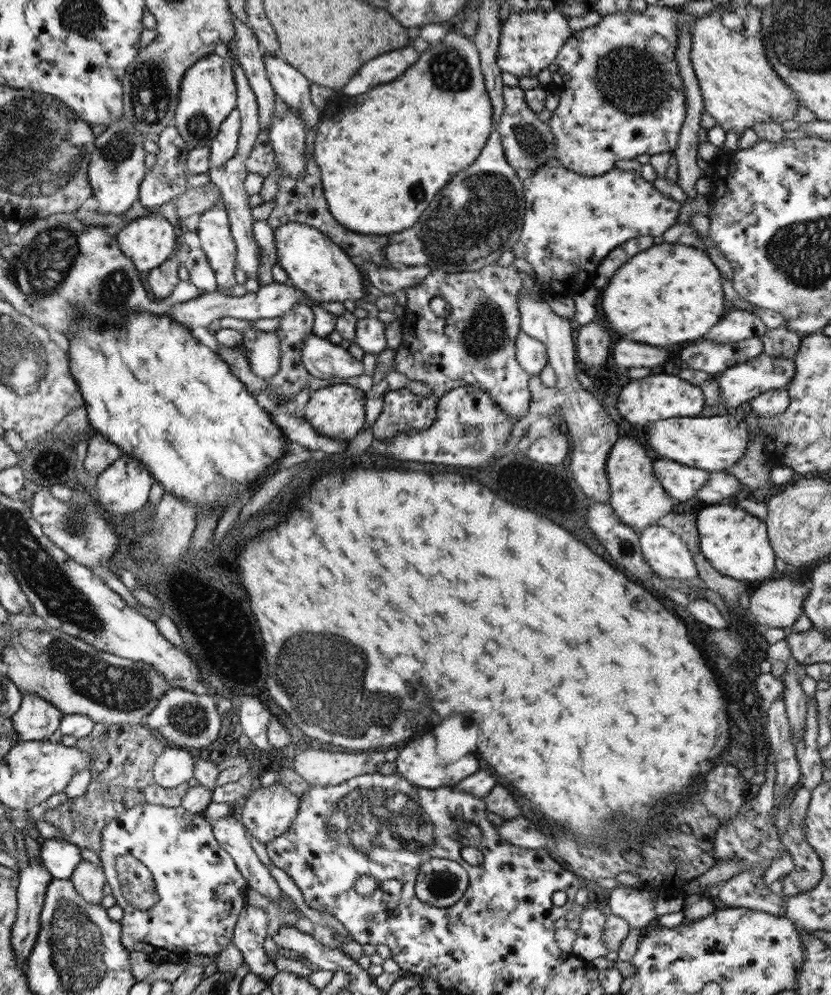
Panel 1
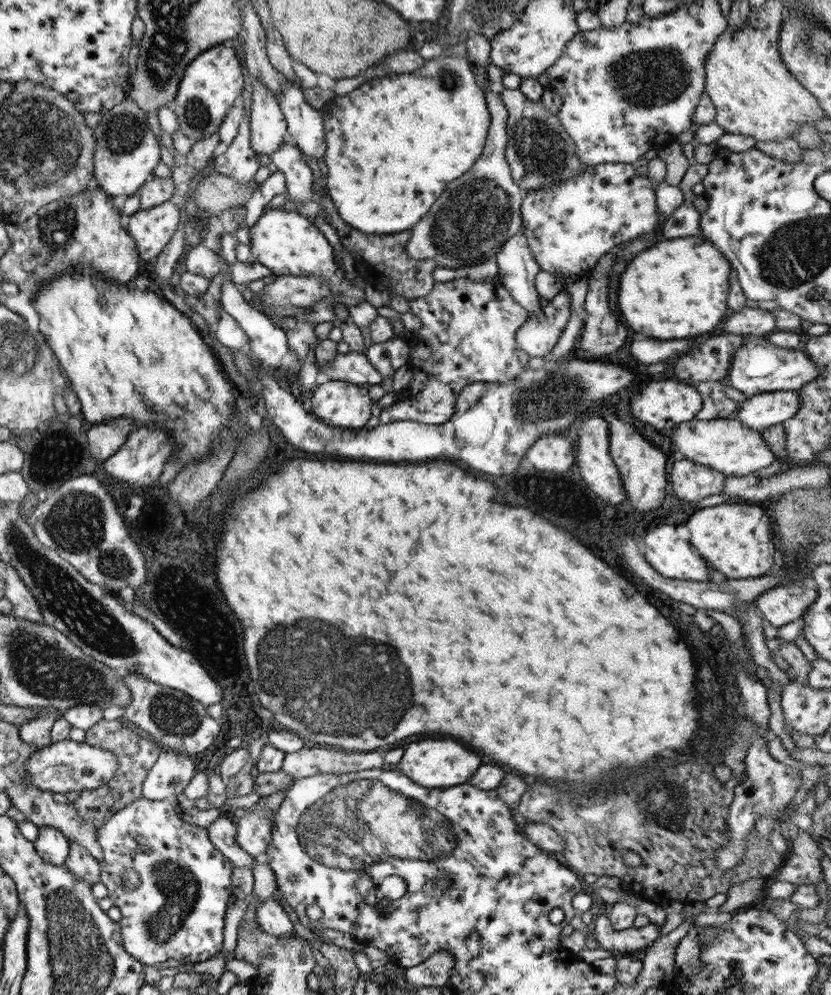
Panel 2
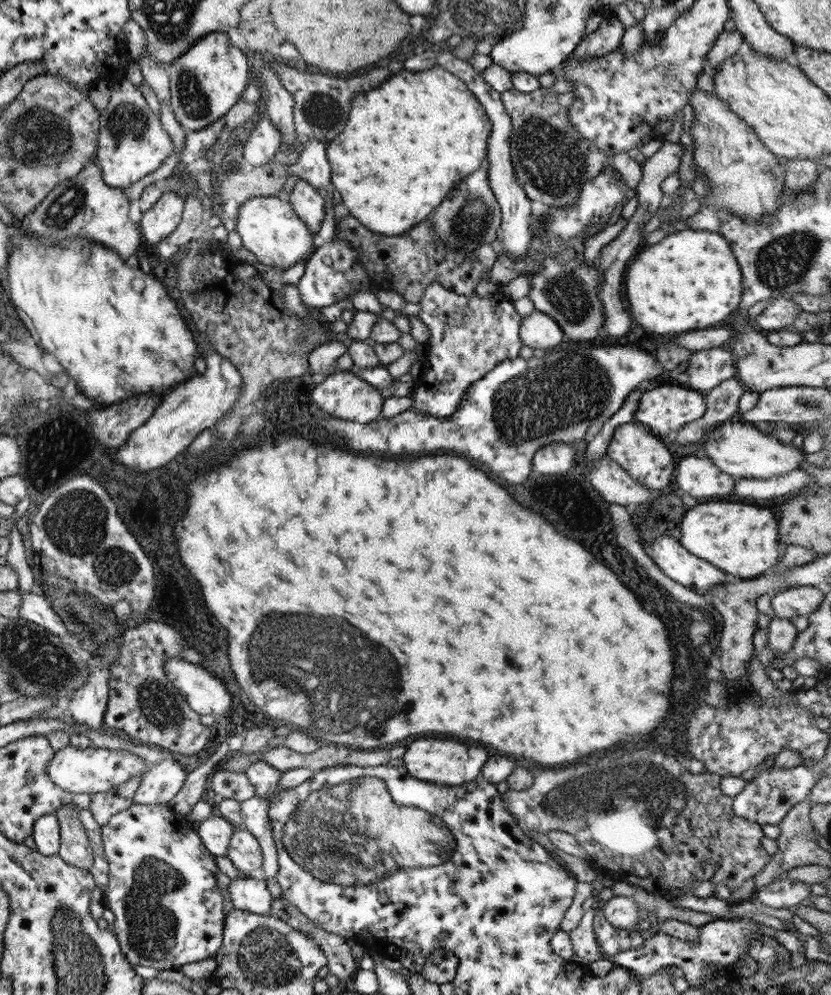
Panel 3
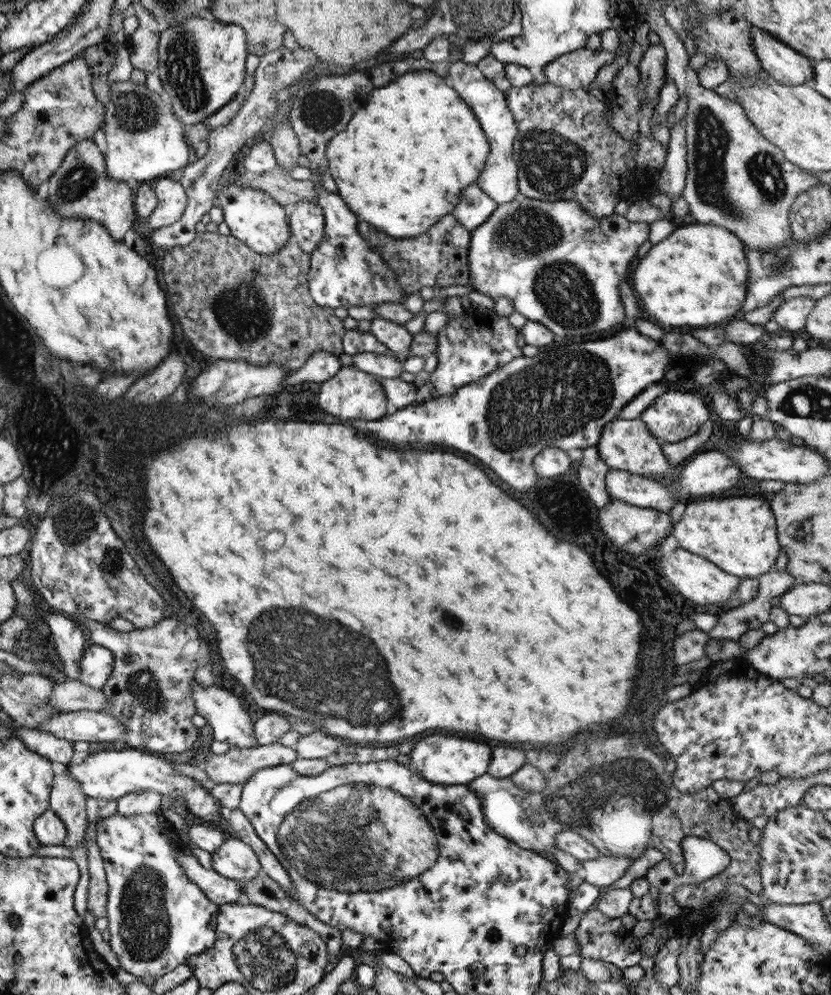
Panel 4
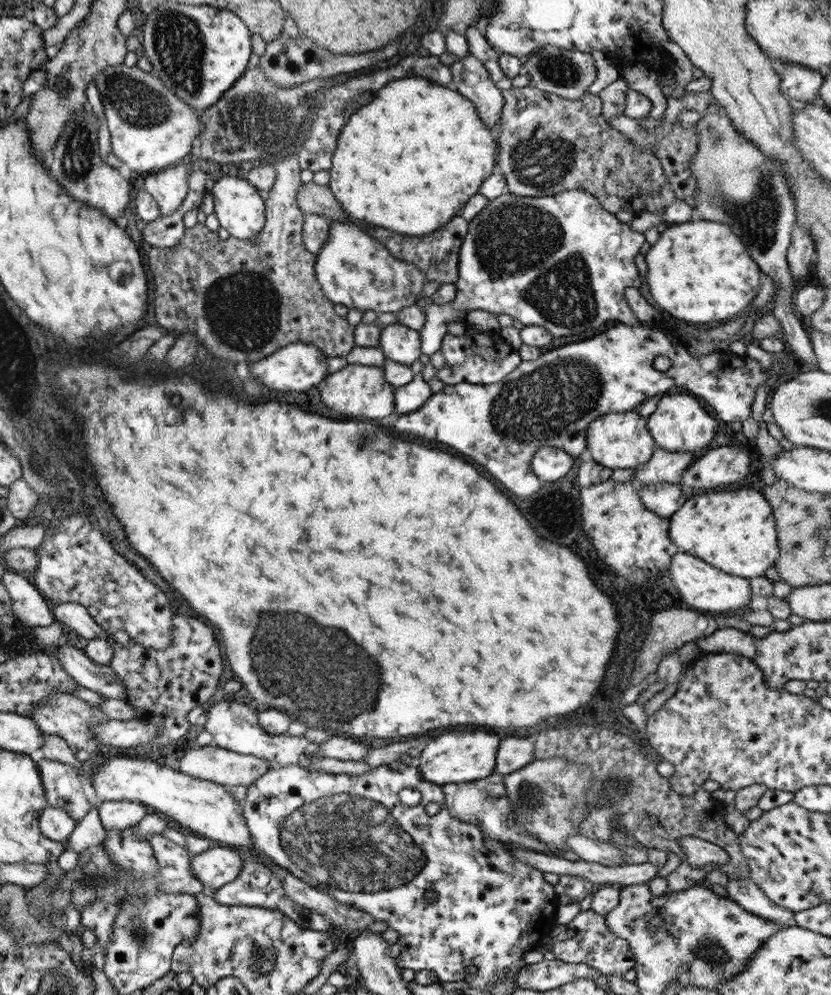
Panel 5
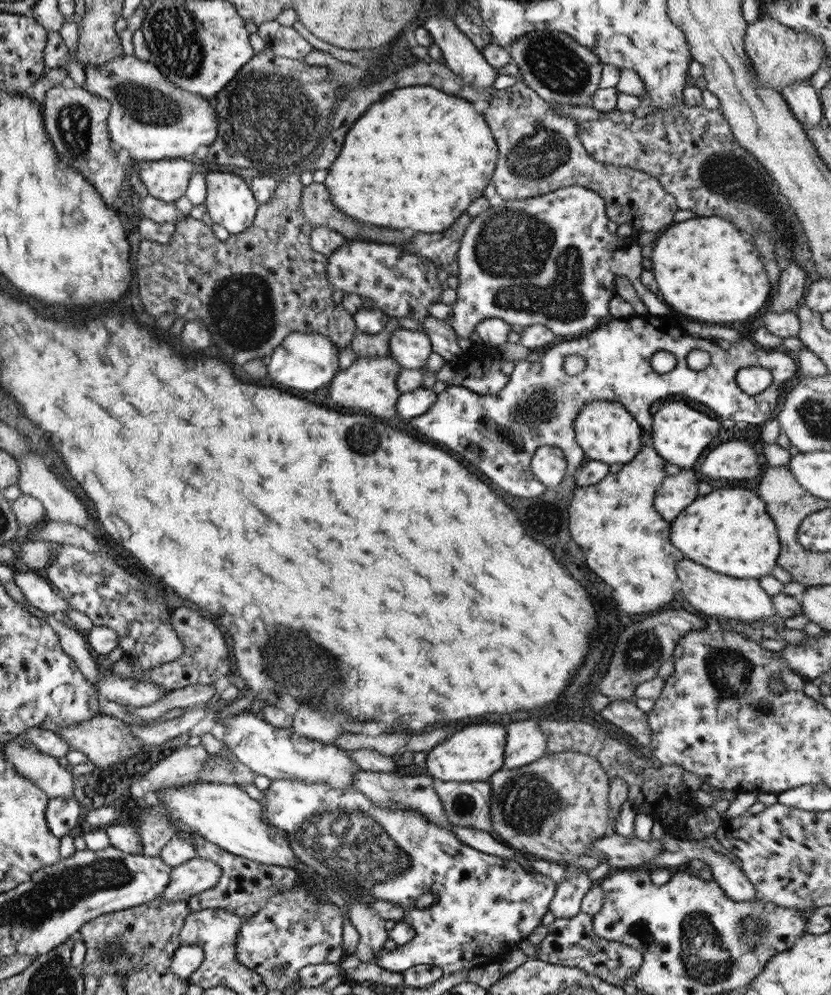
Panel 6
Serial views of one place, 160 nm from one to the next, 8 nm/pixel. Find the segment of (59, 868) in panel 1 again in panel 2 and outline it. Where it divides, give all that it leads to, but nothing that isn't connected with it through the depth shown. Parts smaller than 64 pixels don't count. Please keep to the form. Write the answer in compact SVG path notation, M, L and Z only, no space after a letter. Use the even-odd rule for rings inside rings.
M50 826L38 827L38 833L32 846L35 853L45 862L55 866L63 865L69 854L69 840L56 828Z

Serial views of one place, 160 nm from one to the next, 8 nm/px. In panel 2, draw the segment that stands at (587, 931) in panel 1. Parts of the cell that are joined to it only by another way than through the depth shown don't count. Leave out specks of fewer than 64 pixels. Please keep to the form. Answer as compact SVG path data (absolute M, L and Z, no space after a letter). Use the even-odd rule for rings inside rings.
M600 913L595 915L592 920L592 938L603 950L610 950L616 954L636 951L647 947L654 942L657 936L657 928L660 926L655 923L640 928L629 927L623 930L613 930L609 919Z

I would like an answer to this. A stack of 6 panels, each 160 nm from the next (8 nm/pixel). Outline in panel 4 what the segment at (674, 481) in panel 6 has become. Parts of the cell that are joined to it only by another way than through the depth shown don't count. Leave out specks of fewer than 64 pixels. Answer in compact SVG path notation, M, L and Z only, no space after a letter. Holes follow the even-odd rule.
M608 469L604 483L611 498L631 506L667 513L677 502L677 498L663 484L627 471Z

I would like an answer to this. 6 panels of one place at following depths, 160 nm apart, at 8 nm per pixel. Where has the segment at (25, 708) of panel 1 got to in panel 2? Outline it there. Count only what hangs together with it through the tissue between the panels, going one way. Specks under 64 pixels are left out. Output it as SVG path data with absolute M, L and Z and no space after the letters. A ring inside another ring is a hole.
M43 708L42 714L37 714L31 721L25 721L17 726L19 738L33 749L50 745L50 730L53 721L62 717L62 712L53 708Z

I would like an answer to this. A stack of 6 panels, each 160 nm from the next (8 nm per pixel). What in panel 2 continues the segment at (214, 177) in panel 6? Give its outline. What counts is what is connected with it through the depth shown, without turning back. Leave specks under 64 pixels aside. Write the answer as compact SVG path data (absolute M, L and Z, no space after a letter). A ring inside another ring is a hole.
M264 207L257 222L248 228L248 235L251 259L263 264L275 275L321 275L329 285L330 294L333 293L345 307L355 306L364 300L363 289L352 286L335 265L332 248L325 237L297 212L289 212L283 207Z

